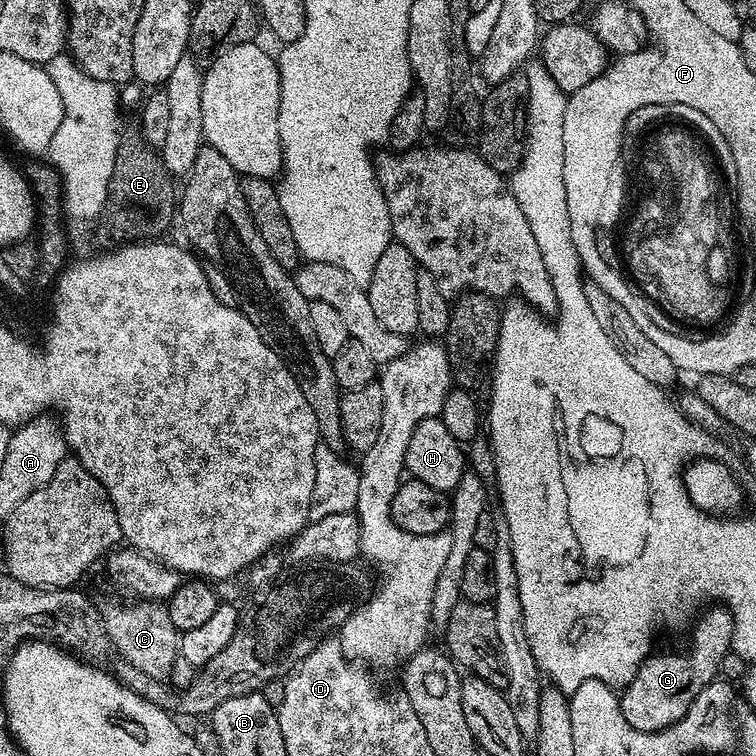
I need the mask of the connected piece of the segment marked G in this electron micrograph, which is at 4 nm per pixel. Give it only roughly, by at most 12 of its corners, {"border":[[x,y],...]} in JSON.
{"border":[[703,613],[685,656],[650,656],[619,693],[634,730],[678,723],[717,679],[732,616]]}

